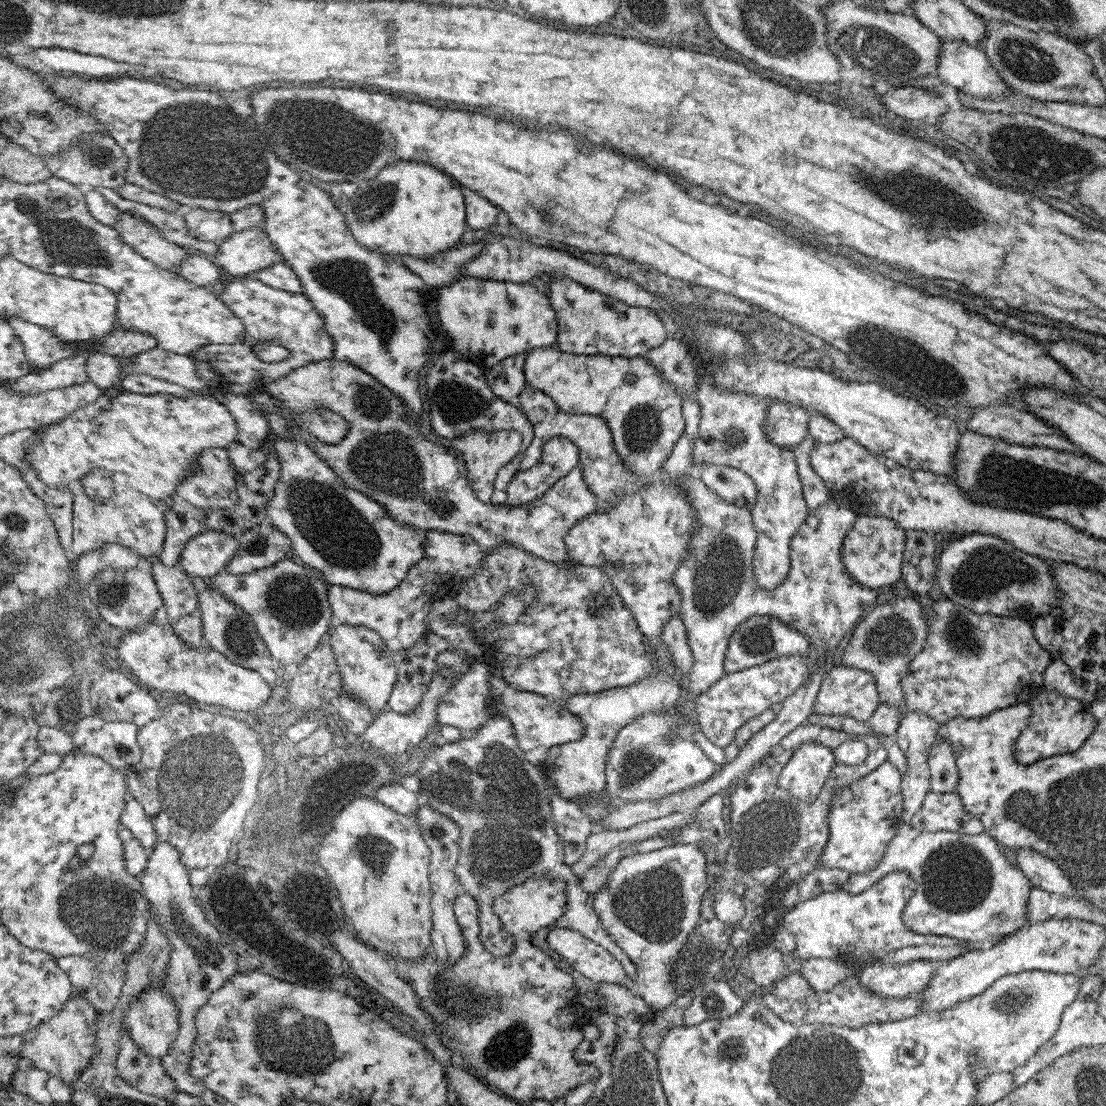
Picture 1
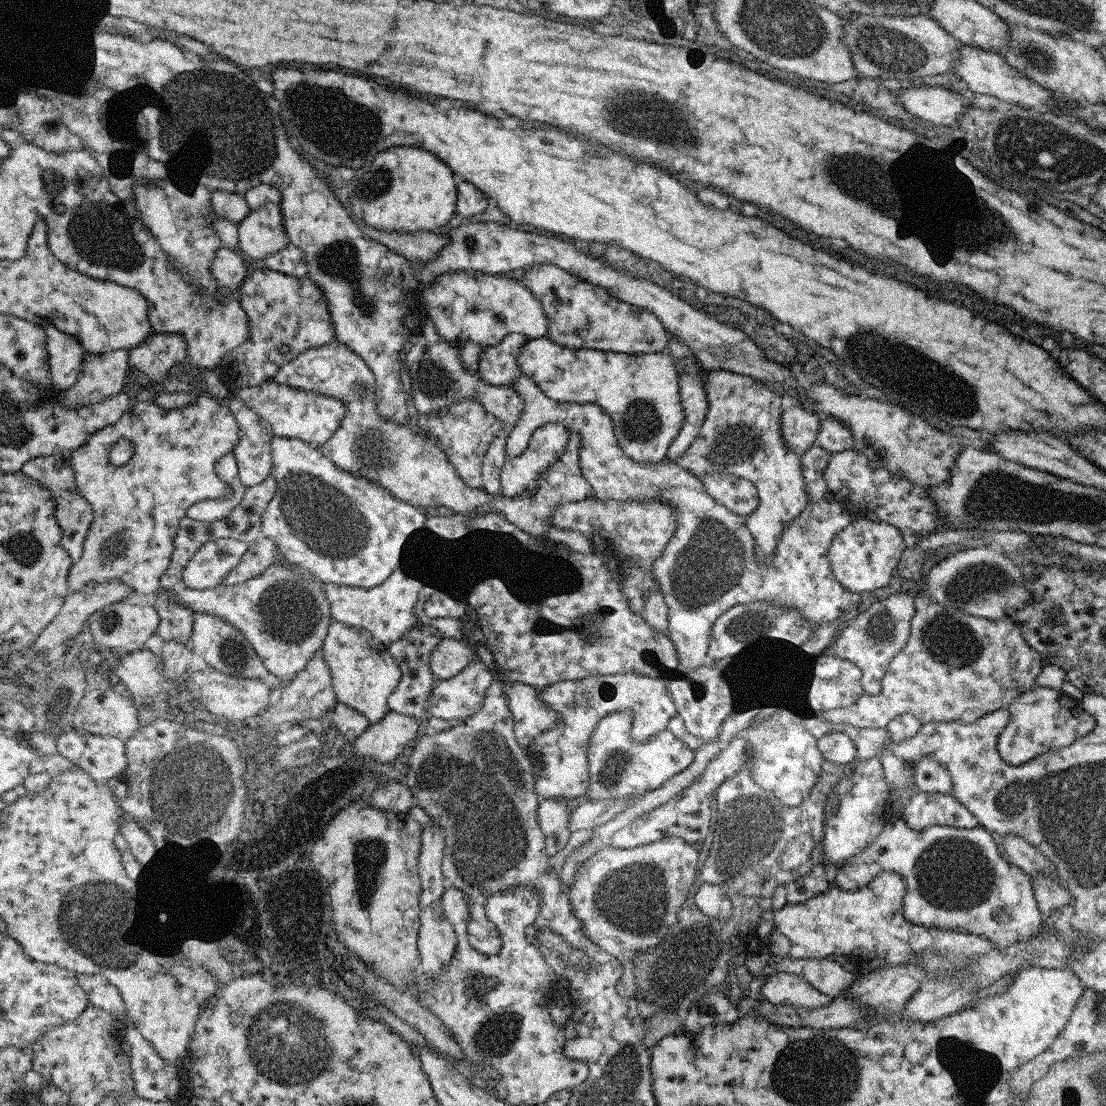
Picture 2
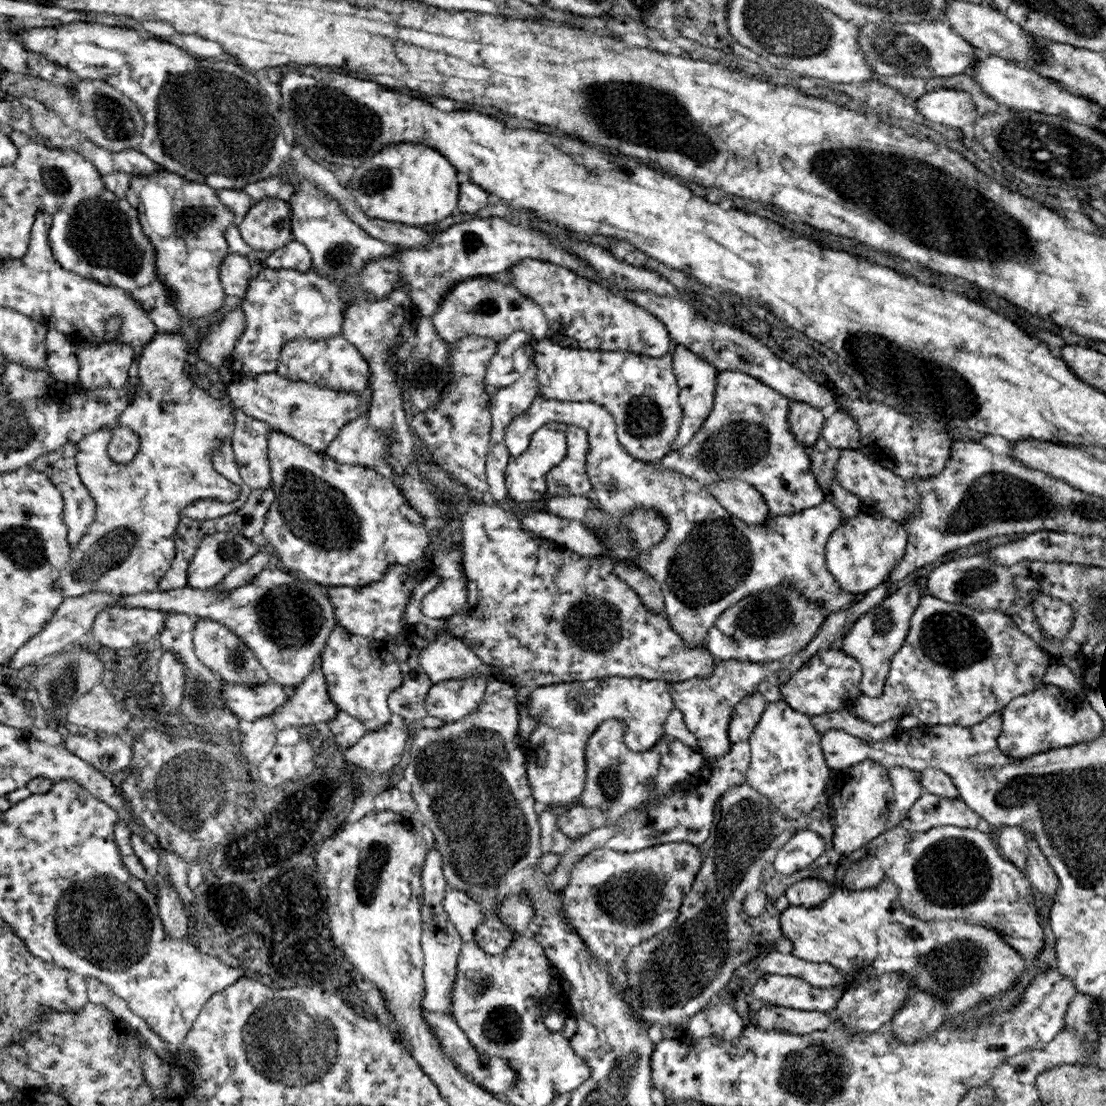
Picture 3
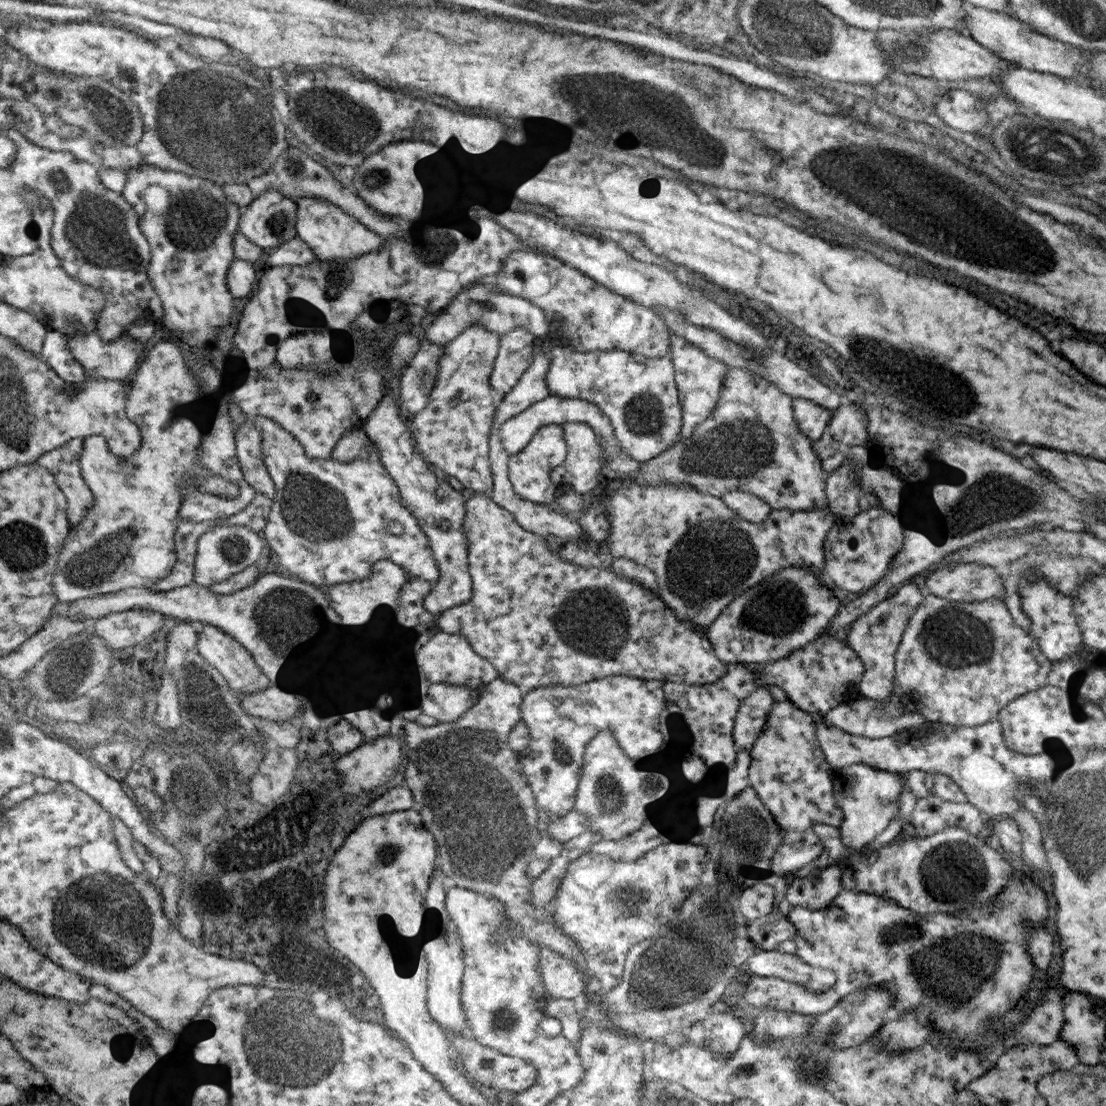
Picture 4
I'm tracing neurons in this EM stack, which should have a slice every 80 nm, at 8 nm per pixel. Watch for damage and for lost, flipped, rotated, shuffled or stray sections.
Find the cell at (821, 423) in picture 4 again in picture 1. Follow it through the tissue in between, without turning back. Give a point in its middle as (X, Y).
(788, 424)

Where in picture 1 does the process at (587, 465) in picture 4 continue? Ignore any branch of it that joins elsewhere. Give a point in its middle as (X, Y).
(424, 486)

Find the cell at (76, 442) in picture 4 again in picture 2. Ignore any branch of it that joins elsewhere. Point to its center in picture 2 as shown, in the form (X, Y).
(56, 473)

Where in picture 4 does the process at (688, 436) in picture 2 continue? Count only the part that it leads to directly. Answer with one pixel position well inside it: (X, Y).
(699, 379)

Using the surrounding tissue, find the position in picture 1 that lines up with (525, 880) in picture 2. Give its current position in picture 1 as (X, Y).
(541, 886)

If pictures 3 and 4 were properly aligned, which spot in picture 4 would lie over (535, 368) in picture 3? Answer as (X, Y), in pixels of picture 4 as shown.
(535, 368)

